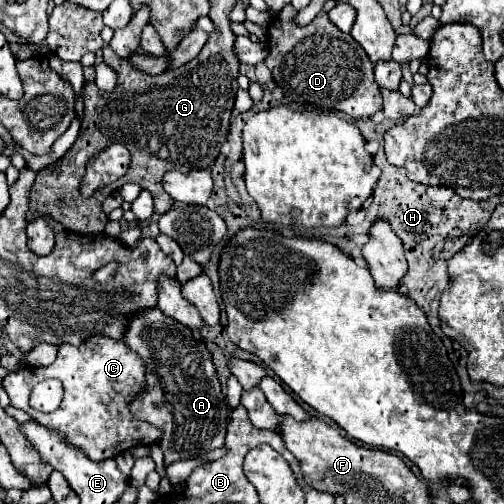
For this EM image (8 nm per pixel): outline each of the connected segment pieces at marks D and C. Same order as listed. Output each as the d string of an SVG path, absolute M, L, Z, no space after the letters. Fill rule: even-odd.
M286 5L278 17L272 19L268 29L268 57L266 65L272 71L276 85L284 91L284 103L296 111L314 113L346 113L354 119L372 117L382 109L380 87L372 75L372 63L364 49L330 23L322 11L306 25L298 27L292 23L296 9Z
M96 335L84 341L80 347L60 345L58 357L48 367L26 367L18 373L4 377L2 385L10 397L10 405L32 415L40 425L48 425L60 431L74 447L84 451L92 461L116 457L134 445L154 445L162 439L158 427L138 421L130 413L130 403L138 395L138 379L146 379L146 367L136 351L128 349L126 343L110 337ZM42 379L58 379L64 385L64 399L60 409L54 413L40 413L28 405L30 391Z

